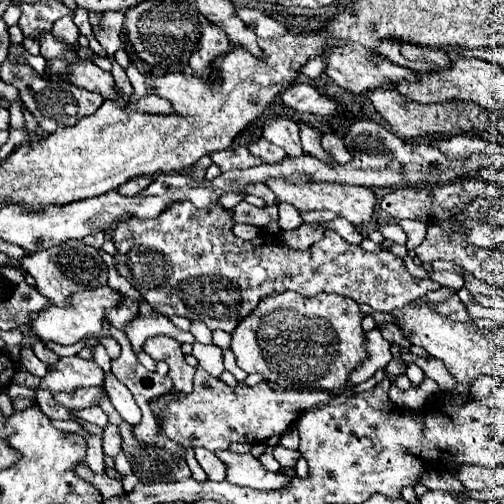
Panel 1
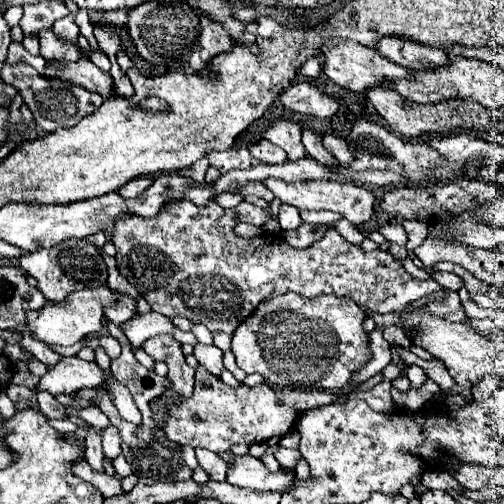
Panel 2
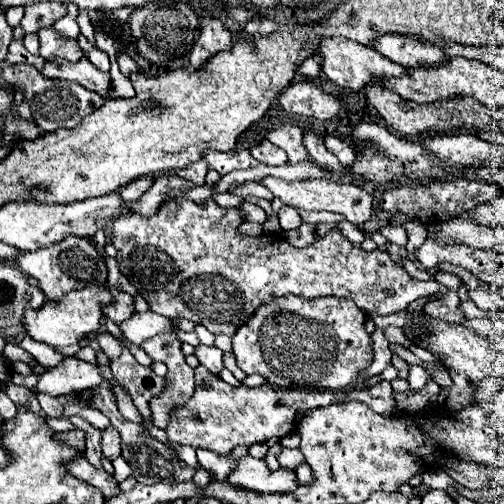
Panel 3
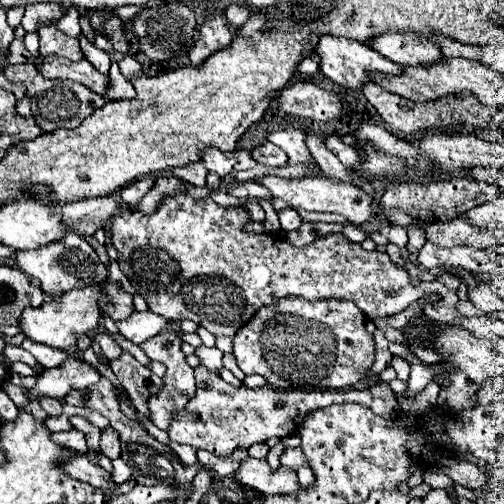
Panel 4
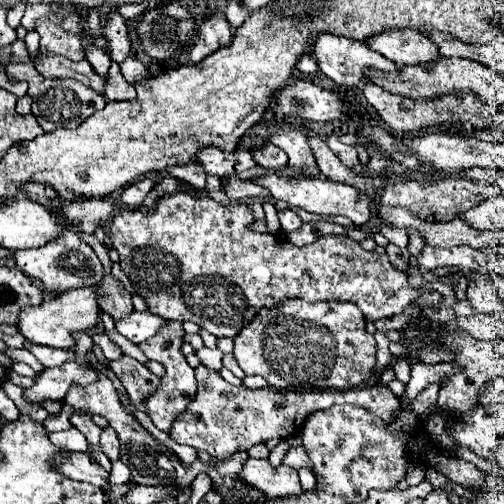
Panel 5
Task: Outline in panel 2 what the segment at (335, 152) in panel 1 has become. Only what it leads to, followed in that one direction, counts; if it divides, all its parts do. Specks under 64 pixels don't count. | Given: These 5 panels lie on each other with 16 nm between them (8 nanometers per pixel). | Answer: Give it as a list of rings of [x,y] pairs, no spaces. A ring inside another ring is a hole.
[[[326,134],[324,138],[322,138],[322,144],[324,144],[324,148],[340,162],[340,164],[348,164],[348,162],[352,162],[352,152],[350,152],[350,148],[346,146],[346,142],[342,140],[342,138],[338,138],[338,136],[332,136],[332,134]]]

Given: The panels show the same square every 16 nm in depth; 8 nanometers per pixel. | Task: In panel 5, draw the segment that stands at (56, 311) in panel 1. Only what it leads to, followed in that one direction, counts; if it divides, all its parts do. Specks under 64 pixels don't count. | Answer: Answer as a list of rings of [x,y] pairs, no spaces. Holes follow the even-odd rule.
[[[78,288],[64,292],[60,296],[46,296],[40,306],[28,306],[20,312],[18,328],[26,336],[26,340],[34,344],[44,344],[50,348],[72,348],[74,346],[74,332],[92,332],[100,318],[98,306],[100,294],[96,288]]]

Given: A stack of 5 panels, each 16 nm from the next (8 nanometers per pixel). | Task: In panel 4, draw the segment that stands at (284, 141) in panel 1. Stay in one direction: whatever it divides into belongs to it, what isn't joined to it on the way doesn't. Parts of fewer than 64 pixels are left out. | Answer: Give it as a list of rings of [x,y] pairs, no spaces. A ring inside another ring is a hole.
[[[284,124],[278,130],[268,134],[268,140],[276,146],[280,146],[288,154],[290,164],[300,164],[300,162],[314,162],[306,144],[304,144],[304,132],[298,130],[292,124]]]

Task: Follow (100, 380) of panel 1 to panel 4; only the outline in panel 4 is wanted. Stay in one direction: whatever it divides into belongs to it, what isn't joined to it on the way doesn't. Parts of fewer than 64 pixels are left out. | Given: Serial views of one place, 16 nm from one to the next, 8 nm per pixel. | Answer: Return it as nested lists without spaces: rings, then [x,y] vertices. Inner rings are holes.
[[[68,358],[56,368],[56,374],[48,374],[48,370],[44,370],[38,376],[36,386],[30,388],[30,396],[38,398],[46,394],[52,398],[62,398],[70,390],[82,390],[98,384],[100,378],[102,376],[96,366],[88,362],[80,362],[78,358]]]

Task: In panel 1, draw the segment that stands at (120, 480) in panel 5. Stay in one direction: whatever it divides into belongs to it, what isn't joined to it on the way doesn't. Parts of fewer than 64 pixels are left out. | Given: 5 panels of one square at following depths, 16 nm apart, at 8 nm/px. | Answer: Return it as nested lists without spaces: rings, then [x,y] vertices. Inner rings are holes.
[[[121,451],[116,456],[114,461],[115,461],[115,469],[120,475],[127,476],[132,473],[132,466],[123,451]]]

